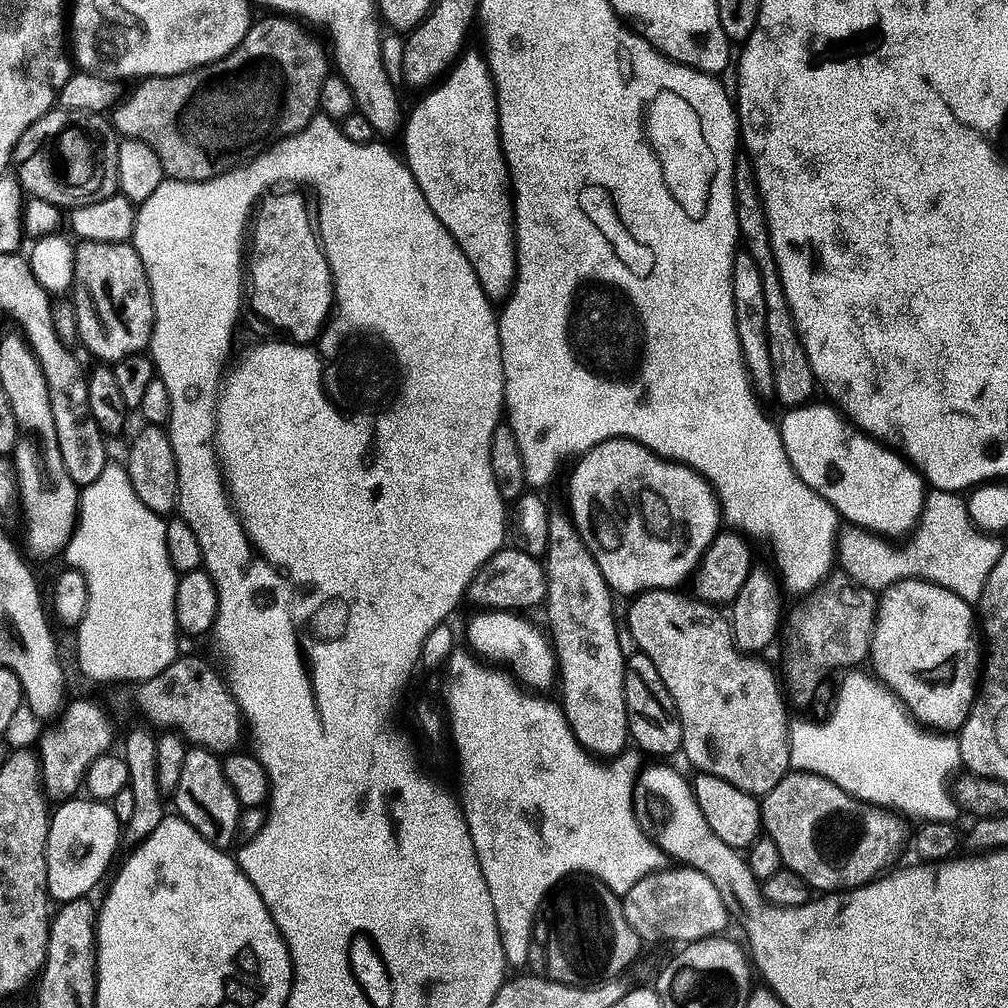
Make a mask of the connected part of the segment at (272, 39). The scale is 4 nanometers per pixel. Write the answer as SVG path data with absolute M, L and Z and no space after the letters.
M280 14L273 15L268 19L272 20L264 20L261 24L260 21L253 23L252 29L248 31L243 42L229 56L222 58L218 63L210 64L207 68L201 68L195 72L184 72L180 76L154 76L141 79L135 85L137 88L133 90L132 96L125 95L120 103L116 105L110 119L117 133L129 140L146 142L146 146L150 146L150 150L154 150L154 154L158 154L167 179L206 182L207 180L213 180L216 176L225 176L226 173L233 172L234 169L255 160L257 156L261 156L263 152L268 151L275 144L279 144L281 140L297 136L302 130L309 128L313 120L317 119L320 112L322 86L328 75L330 75L329 53L326 51L325 45L323 48L314 37L308 36L309 29L303 23L292 18L285 18Z

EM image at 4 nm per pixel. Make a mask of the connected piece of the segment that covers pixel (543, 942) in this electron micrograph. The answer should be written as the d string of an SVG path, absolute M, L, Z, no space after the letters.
M572 878L561 883L544 901L539 910L539 917L535 923L535 939L532 945L531 955L536 960L544 960L543 975L555 984L567 984L569 986L591 986L600 983L601 980L615 980L612 974L612 960L616 960L616 924L624 924L626 914L616 920L616 912L624 907L621 897L612 898L615 893L598 879Z

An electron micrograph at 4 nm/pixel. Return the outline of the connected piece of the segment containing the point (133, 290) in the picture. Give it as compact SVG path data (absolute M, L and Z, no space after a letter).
M85 240L75 249L74 293L79 339L97 356L97 361L115 366L122 358L149 351L156 311L150 278L142 258L131 243L111 244Z

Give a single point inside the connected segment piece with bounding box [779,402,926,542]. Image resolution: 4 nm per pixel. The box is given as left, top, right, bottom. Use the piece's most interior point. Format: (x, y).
(871, 486)

